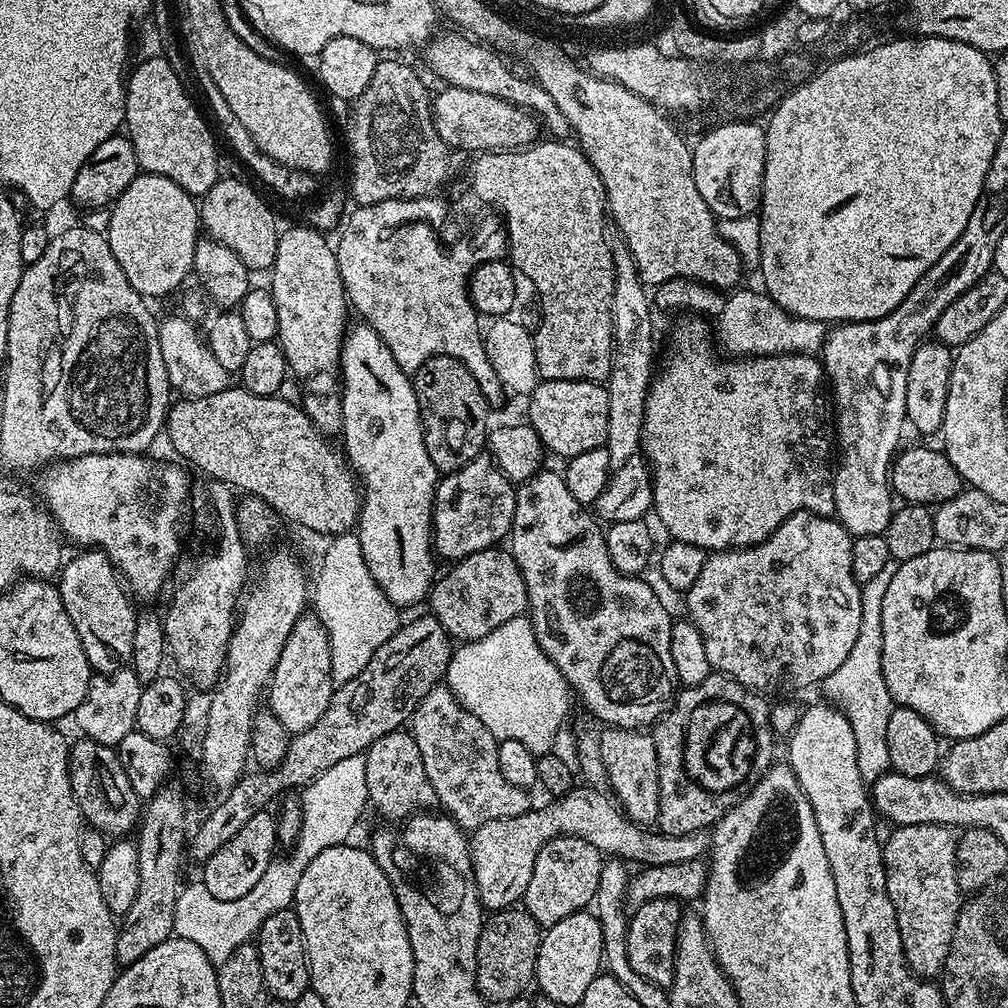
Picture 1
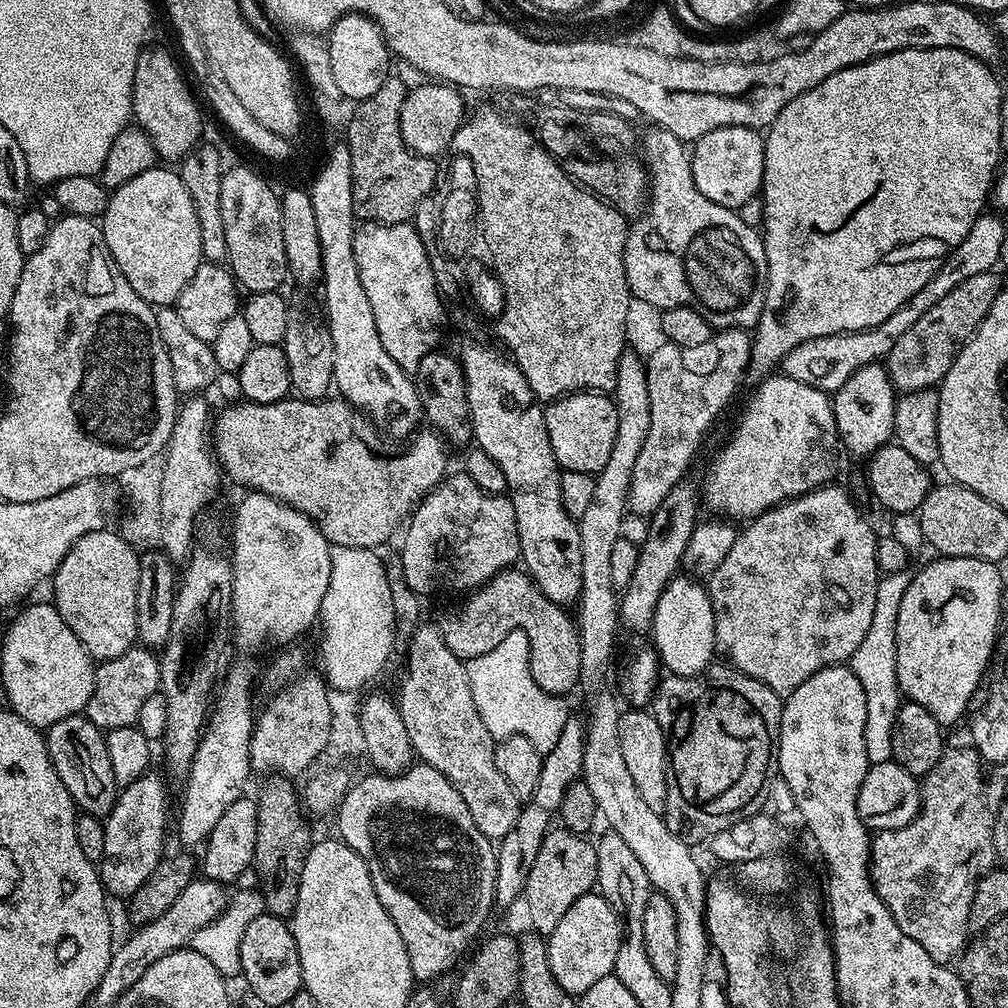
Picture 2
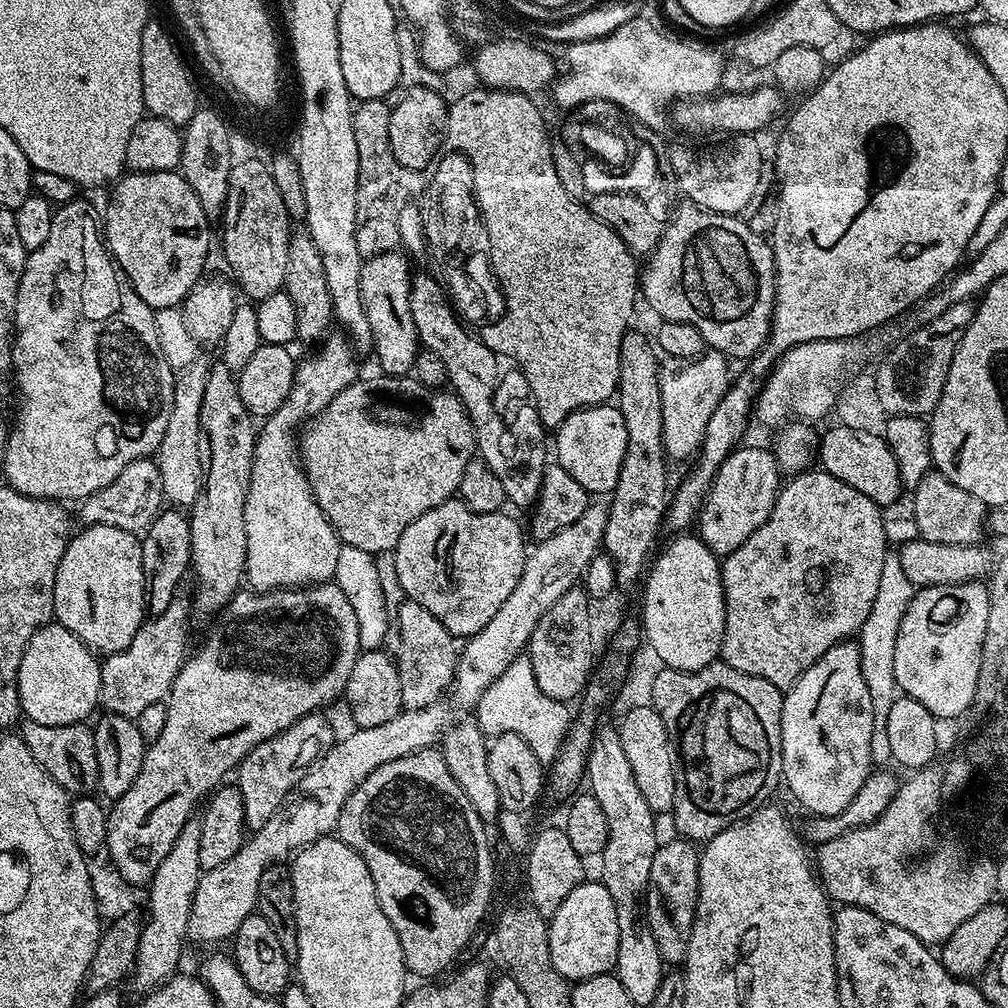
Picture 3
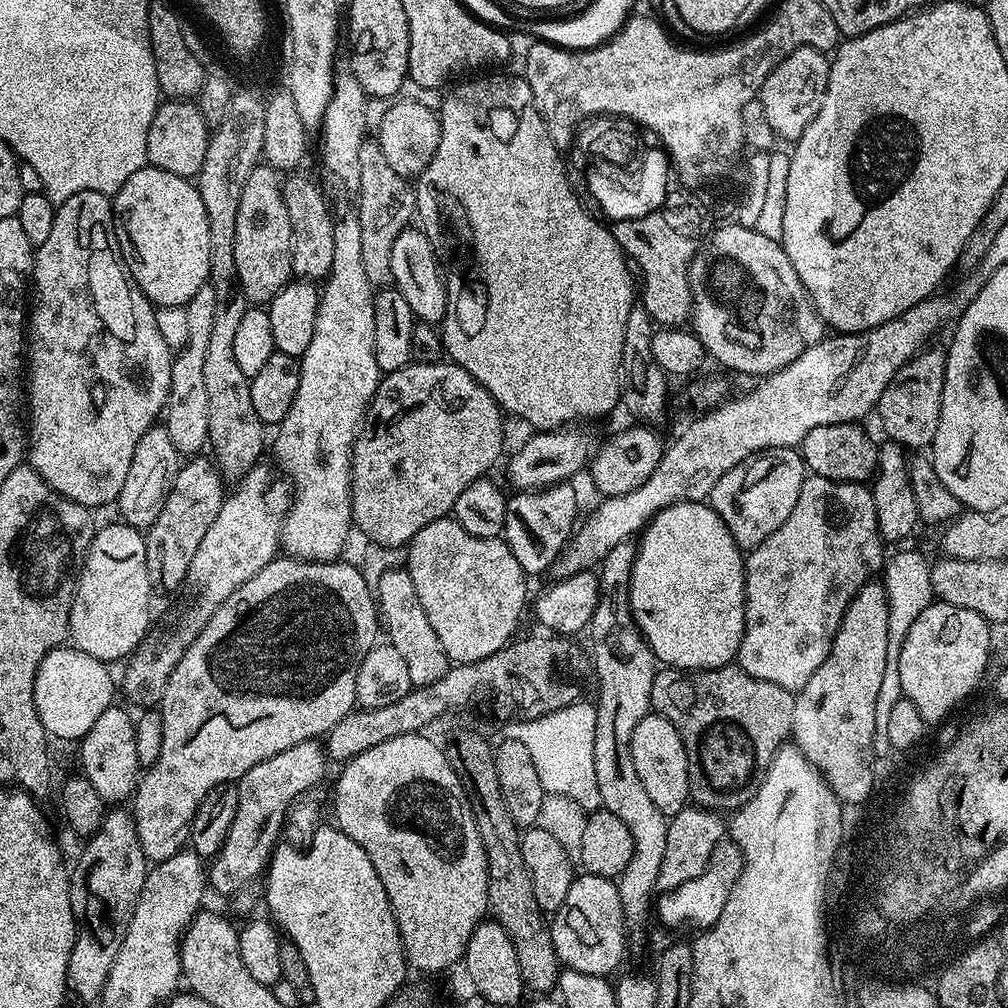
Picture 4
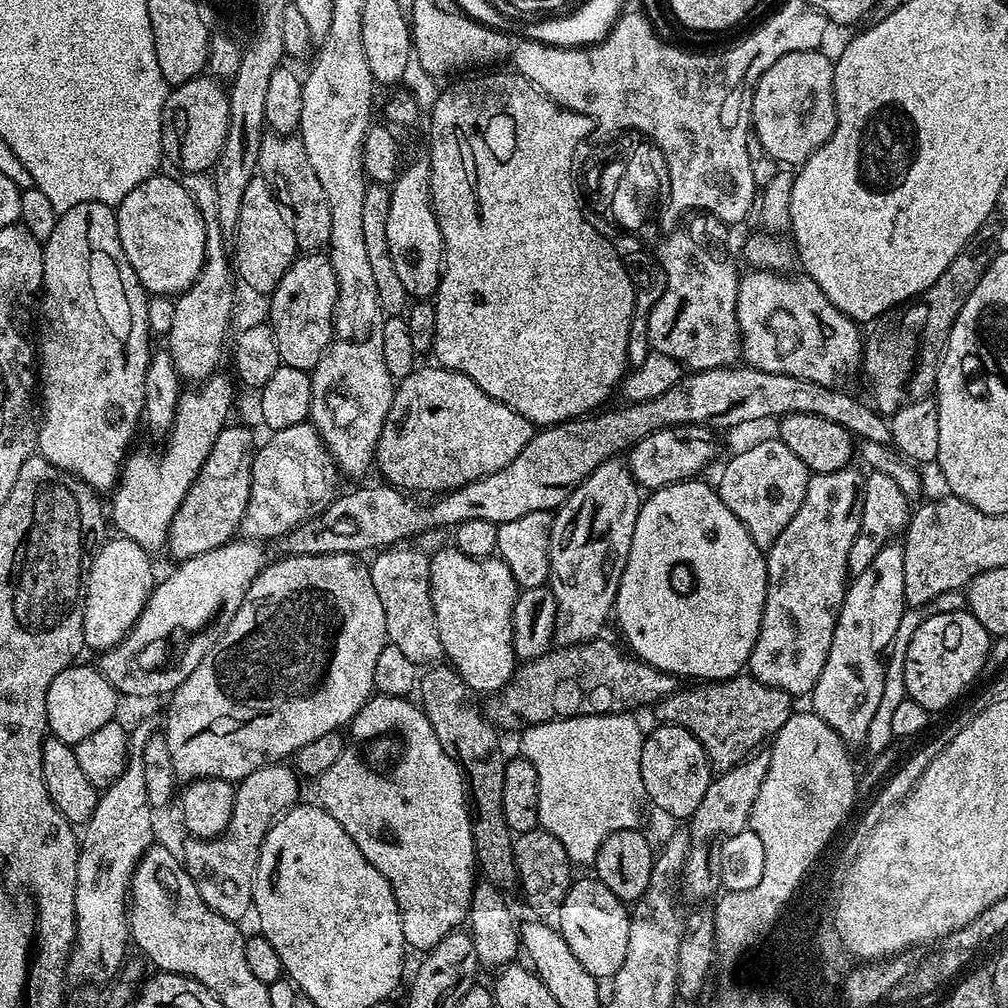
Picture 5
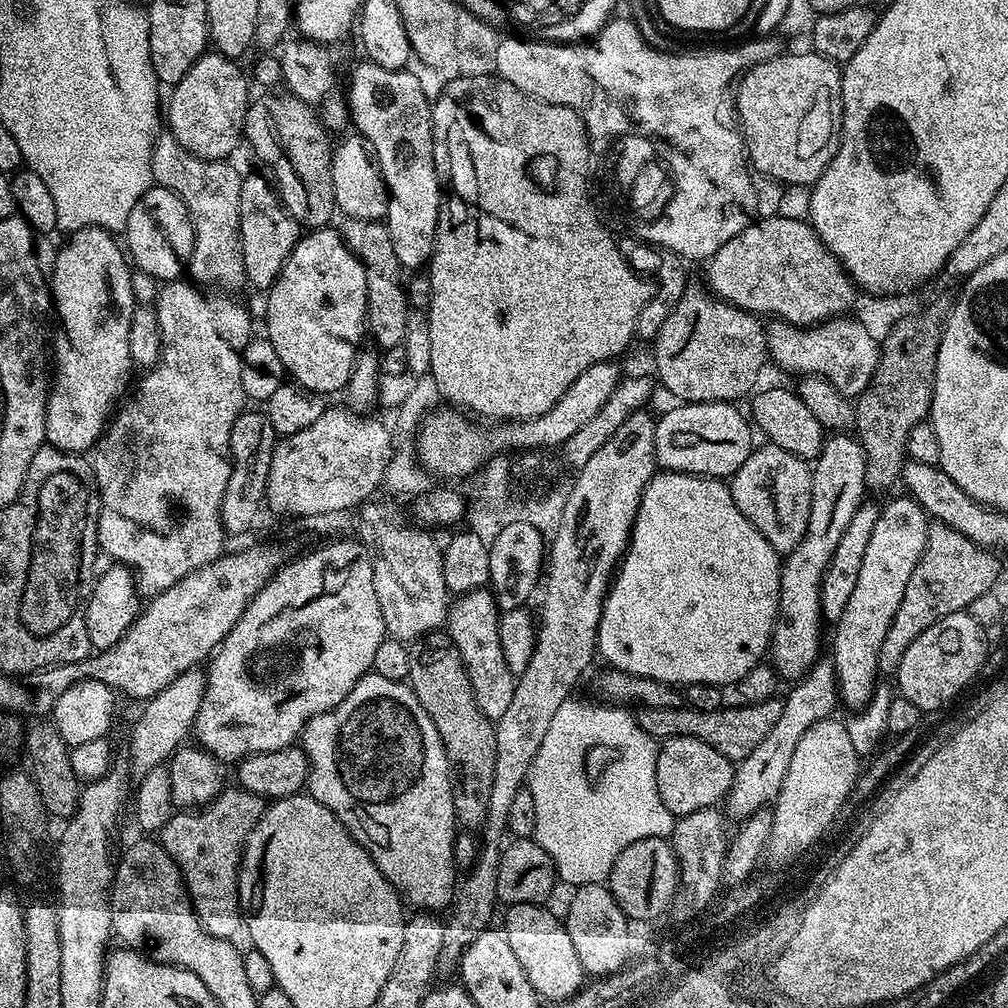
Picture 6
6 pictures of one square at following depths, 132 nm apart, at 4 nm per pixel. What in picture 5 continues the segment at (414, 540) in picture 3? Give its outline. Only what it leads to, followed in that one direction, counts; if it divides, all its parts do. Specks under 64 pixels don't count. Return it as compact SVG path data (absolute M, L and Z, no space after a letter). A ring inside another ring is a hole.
M445 546L430 556L430 594L438 622L438 638L447 663L455 668L473 693L495 693L509 683L518 667L512 645L512 611L516 605L518 585L510 574L510 566L499 558L476 560L462 554L455 546Z

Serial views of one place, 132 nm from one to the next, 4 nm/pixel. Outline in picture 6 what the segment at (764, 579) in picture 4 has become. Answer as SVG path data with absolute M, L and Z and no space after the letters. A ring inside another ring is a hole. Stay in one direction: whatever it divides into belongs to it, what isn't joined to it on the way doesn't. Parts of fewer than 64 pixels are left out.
M832 434L824 441L824 449L812 468L812 505L808 533L799 548L783 557L780 569L780 609L776 615L776 630L772 633L770 660L778 677L795 682L809 672L821 659L820 595L822 578L834 558L834 549L842 538L854 510L866 500L866 458L859 439L852 434Z

